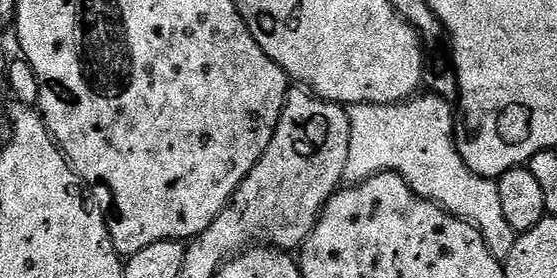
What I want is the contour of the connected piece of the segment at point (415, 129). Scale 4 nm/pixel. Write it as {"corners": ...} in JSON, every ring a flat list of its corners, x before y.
{"corners":[[419,93,405,103,393,105,373,105,372,103,352,103,347,107,347,116,351,132,349,133,349,161,345,161,343,183,354,185,363,183,369,177,392,171,399,175,417,193,430,203,445,208,457,219,465,219,478,227,487,247,501,261,506,261,513,249,517,232,509,221,505,221,505,212,501,209,501,193,496,180,486,179,469,169,455,144,457,115,452,104,441,95]]}

